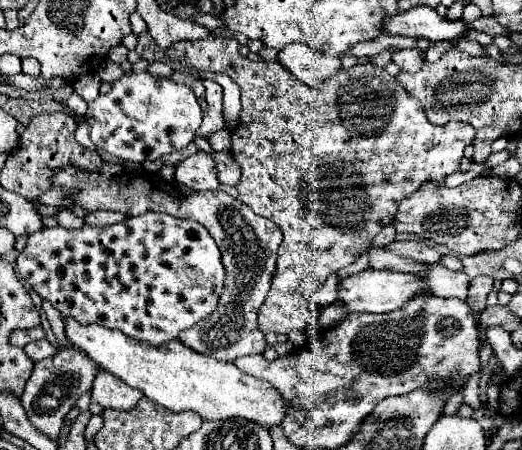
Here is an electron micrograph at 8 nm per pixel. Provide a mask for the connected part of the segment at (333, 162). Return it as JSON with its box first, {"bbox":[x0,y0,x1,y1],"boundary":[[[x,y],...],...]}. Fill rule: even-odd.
{"bbox":[169,38,475,334],"boundary":[[[203,38],[203,40],[185,40],[185,42],[177,42],[173,48],[169,48],[169,56],[173,60],[179,60],[181,64],[189,66],[191,70],[211,70],[211,72],[223,72],[227,74],[233,82],[239,84],[241,88],[241,120],[237,124],[237,128],[231,132],[231,154],[233,158],[237,160],[239,168],[241,168],[241,178],[239,178],[239,184],[237,184],[237,190],[239,190],[239,198],[243,204],[247,204],[255,214],[261,214],[269,220],[275,220],[275,224],[279,224],[281,232],[283,232],[283,242],[279,246],[279,252],[277,252],[277,272],[273,276],[273,284],[271,284],[271,290],[259,310],[259,330],[263,334],[269,334],[269,332],[277,332],[277,334],[289,334],[289,332],[303,332],[307,328],[307,324],[311,322],[311,314],[307,310],[307,304],[309,304],[309,296],[315,292],[315,288],[319,288],[329,274],[333,272],[339,272],[341,268],[349,266],[351,262],[357,260],[357,256],[361,252],[365,252],[369,246],[371,246],[371,240],[373,236],[393,220],[395,212],[397,212],[397,206],[403,198],[411,196],[423,182],[427,180],[437,180],[441,182],[447,174],[453,174],[459,170],[459,160],[463,158],[463,150],[467,144],[473,142],[475,138],[475,128],[471,124],[465,124],[465,122],[449,122],[445,124],[443,128],[441,126],[435,126],[427,120],[423,108],[421,108],[421,102],[417,98],[413,98],[399,82],[397,78],[389,76],[385,68],[379,68],[375,64],[357,64],[349,70],[341,68],[335,76],[331,76],[329,80],[323,80],[321,84],[317,86],[307,86],[299,80],[295,80],[295,76],[279,62],[279,60],[257,60],[257,62],[251,62],[249,58],[241,56],[239,52],[239,42],[235,38]]]}

